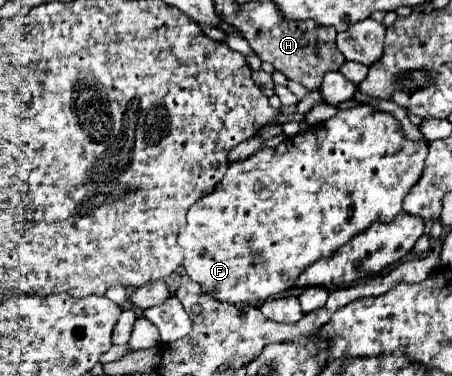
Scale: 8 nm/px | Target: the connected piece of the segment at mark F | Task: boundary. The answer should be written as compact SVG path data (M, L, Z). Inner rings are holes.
M371 106L339 110L339 114L333 116L331 120L311 126L311 130L301 132L297 136L291 136L275 148L263 148L245 160L233 162L229 166L227 174L223 176L223 180L215 186L215 190L211 194L203 196L199 202L195 202L189 208L187 226L183 232L179 232L179 246L183 248L183 254L185 254L185 260L183 260L185 272L189 274L189 278L193 282L199 282L207 292L211 292L211 296L215 296L217 300L229 302L229 304L249 304L249 302L263 302L267 298L273 298L273 296L293 288L299 272L303 272L303 268L307 268L307 264L313 264L315 260L319 260L323 256L331 256L331 252L335 252L335 248L343 246L347 240L351 240L351 236L363 232L369 224L391 222L401 212L401 202L407 196L407 192L423 176L425 158L427 158L427 144L407 140L401 132L399 122L391 114L377 112Z

